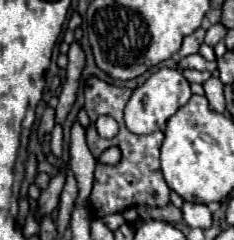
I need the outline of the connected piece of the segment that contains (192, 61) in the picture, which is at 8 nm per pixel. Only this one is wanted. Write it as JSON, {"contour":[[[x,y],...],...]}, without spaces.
{"contour":[[[175,54],[175,59],[178,63],[178,70],[196,69],[196,70],[207,70],[213,72],[217,69],[216,60],[209,62],[204,60],[200,54],[190,54],[190,56],[181,58],[179,54]]]}

